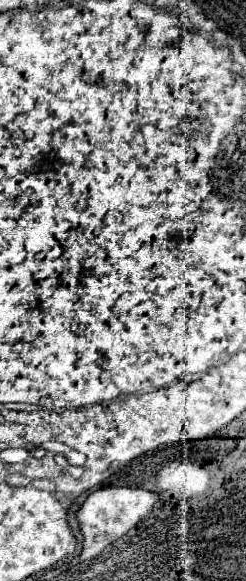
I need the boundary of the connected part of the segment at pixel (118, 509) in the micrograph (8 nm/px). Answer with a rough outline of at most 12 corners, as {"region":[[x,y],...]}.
{"region":[[101,487],[76,511],[84,541],[71,563],[94,559],[160,497]]}

